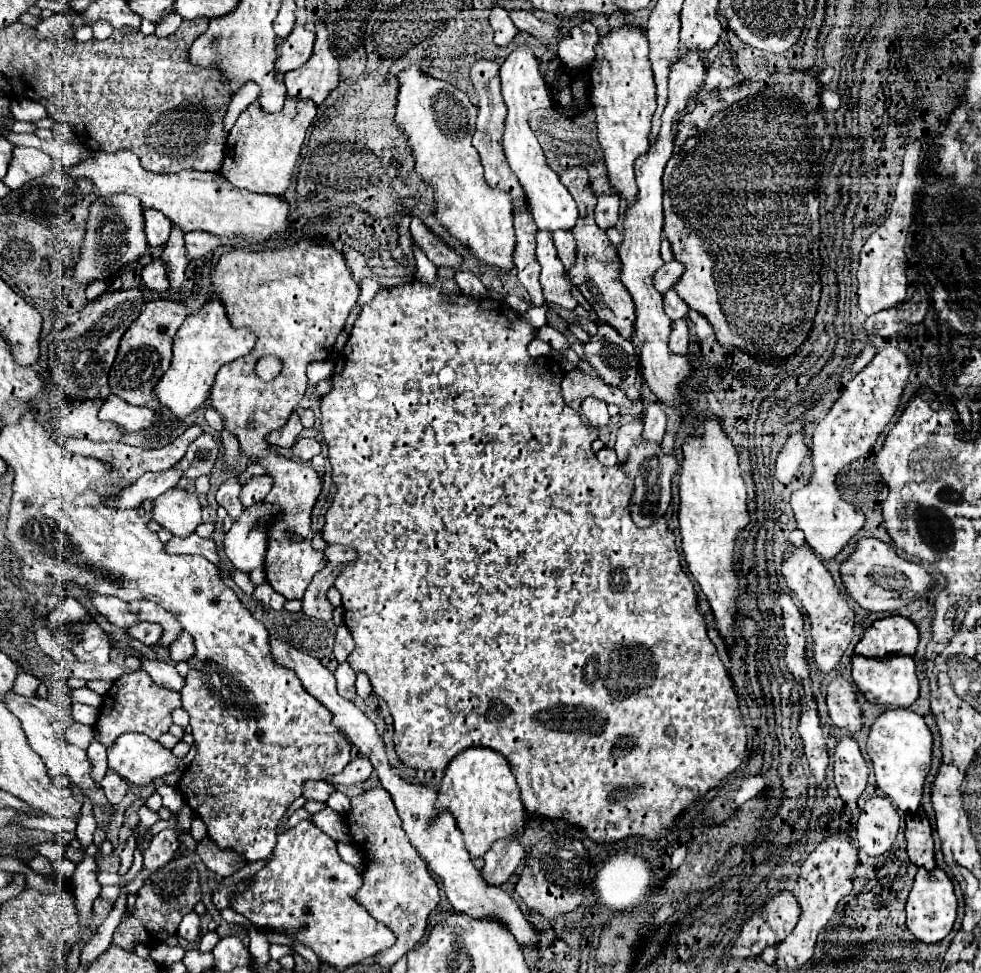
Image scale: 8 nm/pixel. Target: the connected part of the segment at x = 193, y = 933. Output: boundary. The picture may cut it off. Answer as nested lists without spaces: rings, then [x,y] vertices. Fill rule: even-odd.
[[[190,912],[182,918],[180,928],[178,928],[178,936],[186,938],[190,942],[198,940],[198,936],[200,936],[200,916],[196,912]]]

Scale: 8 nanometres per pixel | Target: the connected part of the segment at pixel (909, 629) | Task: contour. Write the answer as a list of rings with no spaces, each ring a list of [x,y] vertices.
[[[890,616],[874,622],[856,646],[856,654],[866,658],[884,658],[892,654],[914,656],[920,634],[904,616]]]

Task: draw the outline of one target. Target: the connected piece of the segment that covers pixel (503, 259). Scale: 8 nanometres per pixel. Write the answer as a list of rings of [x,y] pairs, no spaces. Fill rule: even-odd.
[[[414,66],[402,72],[398,80],[396,124],[408,136],[418,174],[436,190],[436,220],[464,242],[480,262],[500,270],[512,270],[516,246],[512,196],[490,188],[484,180],[478,152],[472,146],[478,108],[456,86],[430,78]]]

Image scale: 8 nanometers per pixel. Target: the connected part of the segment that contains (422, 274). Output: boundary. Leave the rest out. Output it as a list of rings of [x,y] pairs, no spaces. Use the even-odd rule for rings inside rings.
[[[412,240],[412,250],[414,250],[414,258],[416,258],[416,268],[418,268],[418,274],[416,278],[418,280],[424,280],[424,282],[434,282],[436,280],[436,266],[426,258],[426,254],[414,244]]]

